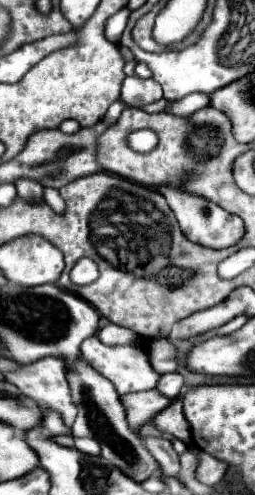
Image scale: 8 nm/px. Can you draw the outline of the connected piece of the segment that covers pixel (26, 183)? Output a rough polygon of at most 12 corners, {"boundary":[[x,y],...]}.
{"boundary":[[18,180],[18,196],[30,204],[42,202],[44,186],[34,180]]}

